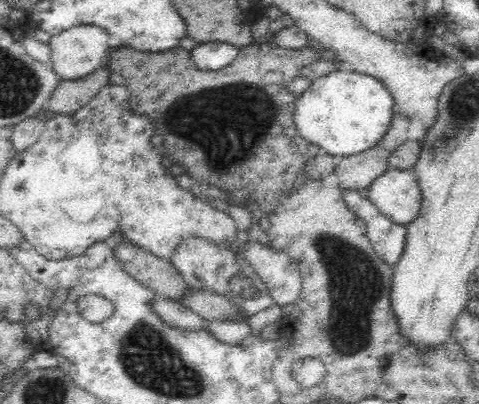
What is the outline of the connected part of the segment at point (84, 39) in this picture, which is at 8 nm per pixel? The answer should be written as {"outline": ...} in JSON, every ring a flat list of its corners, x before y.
{"outline":[[79,25,49,39,52,69,64,80,77,80,101,68,110,50,109,35,99,26]]}

